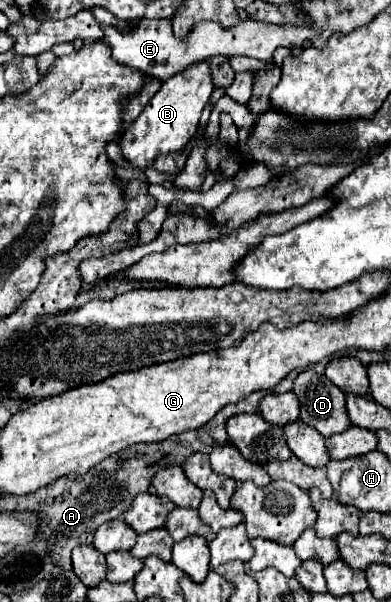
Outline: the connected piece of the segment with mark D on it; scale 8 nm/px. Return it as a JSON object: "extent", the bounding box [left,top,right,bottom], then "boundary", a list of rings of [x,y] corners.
{"extent":[292,370,350,438],"boundary":[[[302,370],[294,380],[292,392],[300,400],[300,420],[316,428],[324,438],[350,428],[344,402],[346,394],[324,374]]]}

